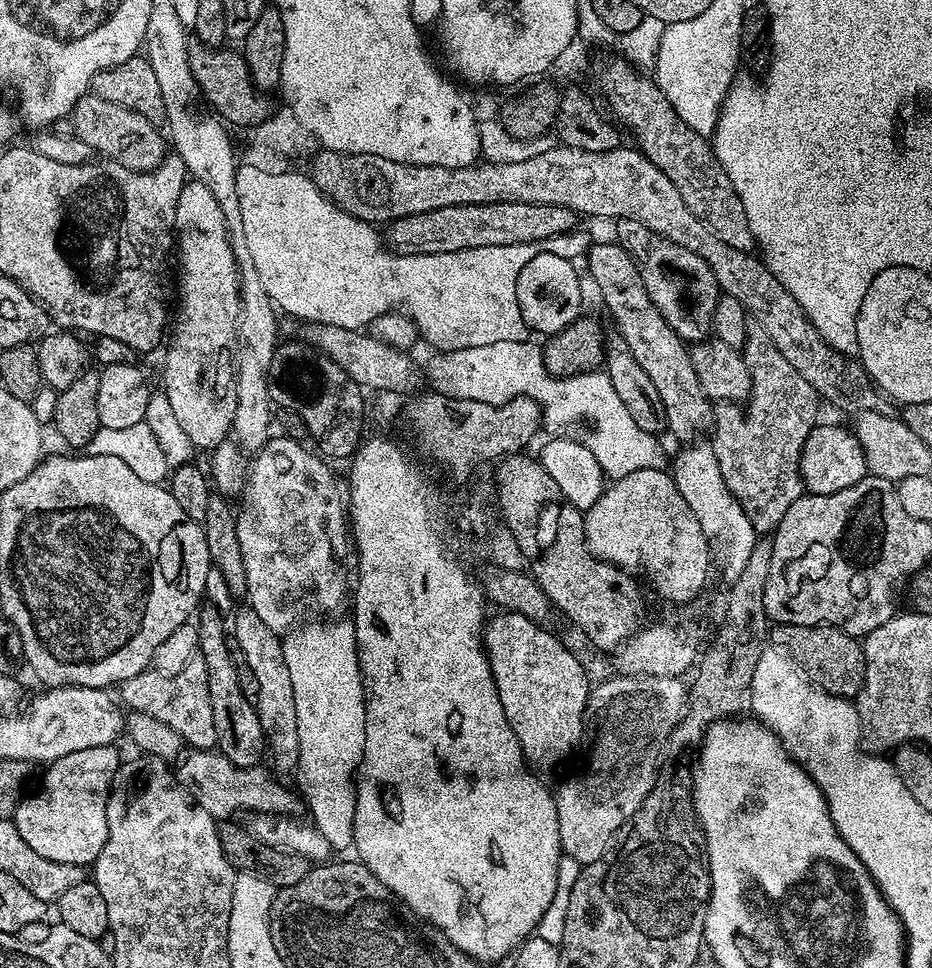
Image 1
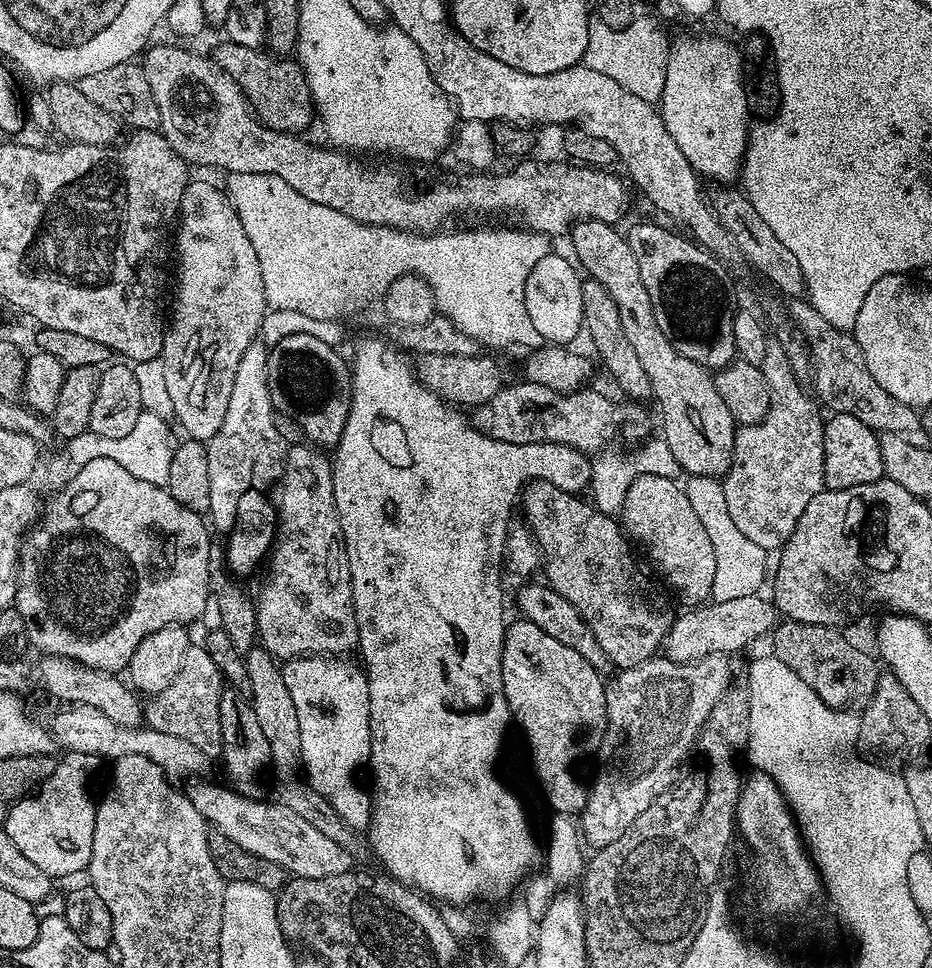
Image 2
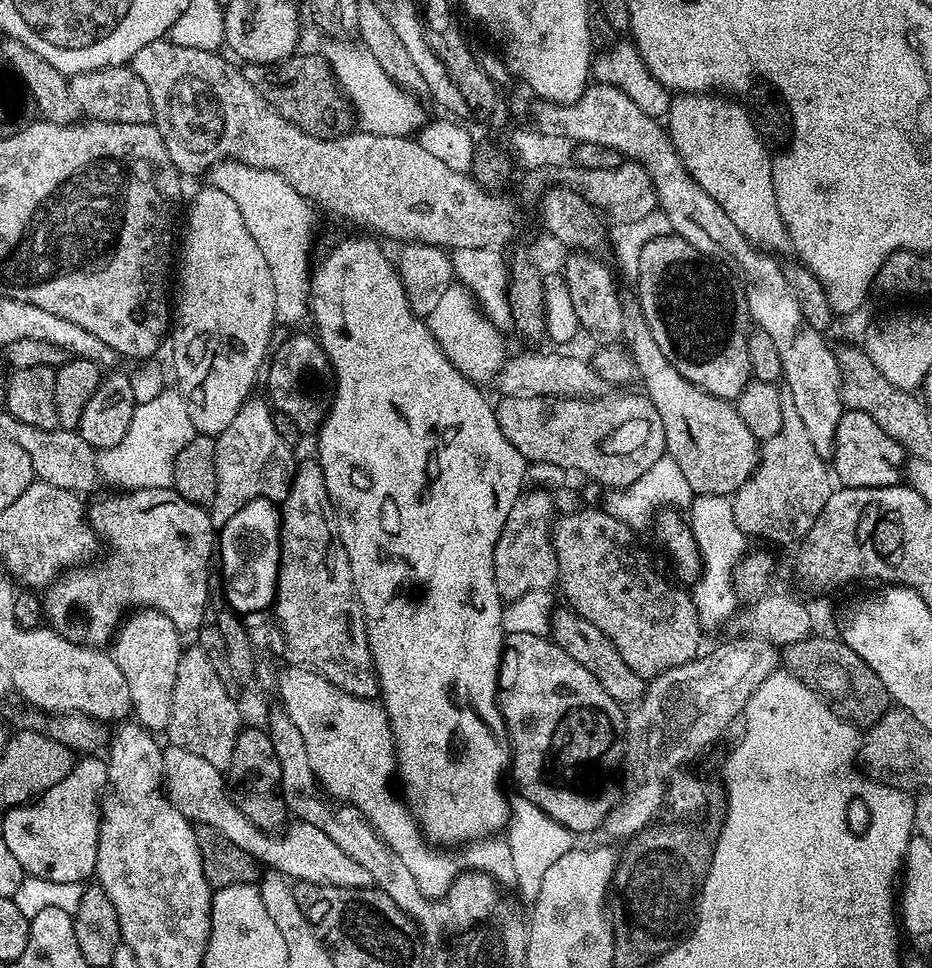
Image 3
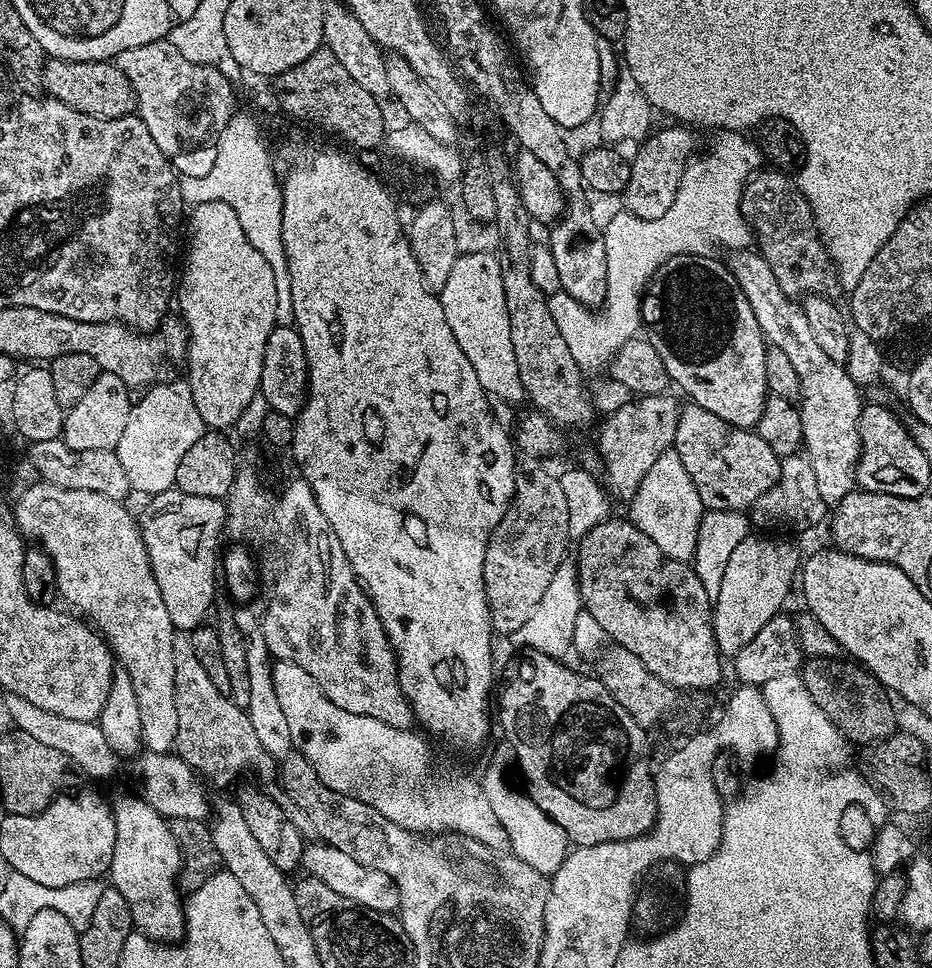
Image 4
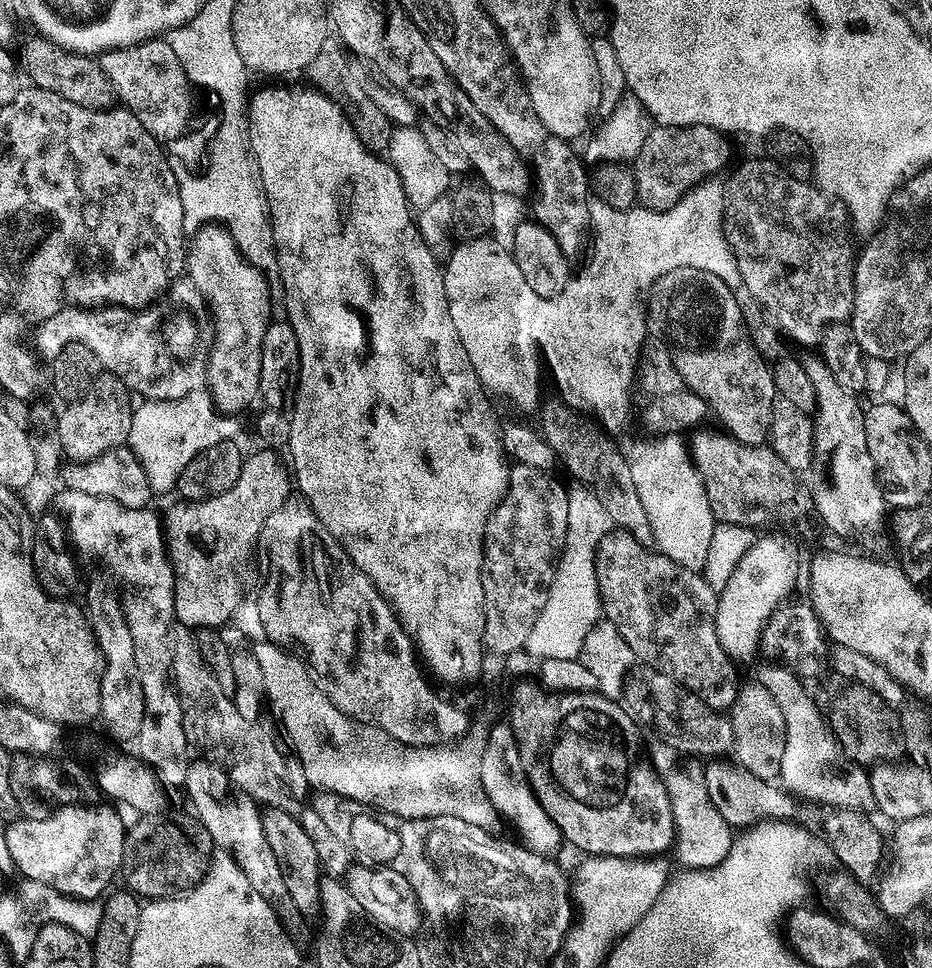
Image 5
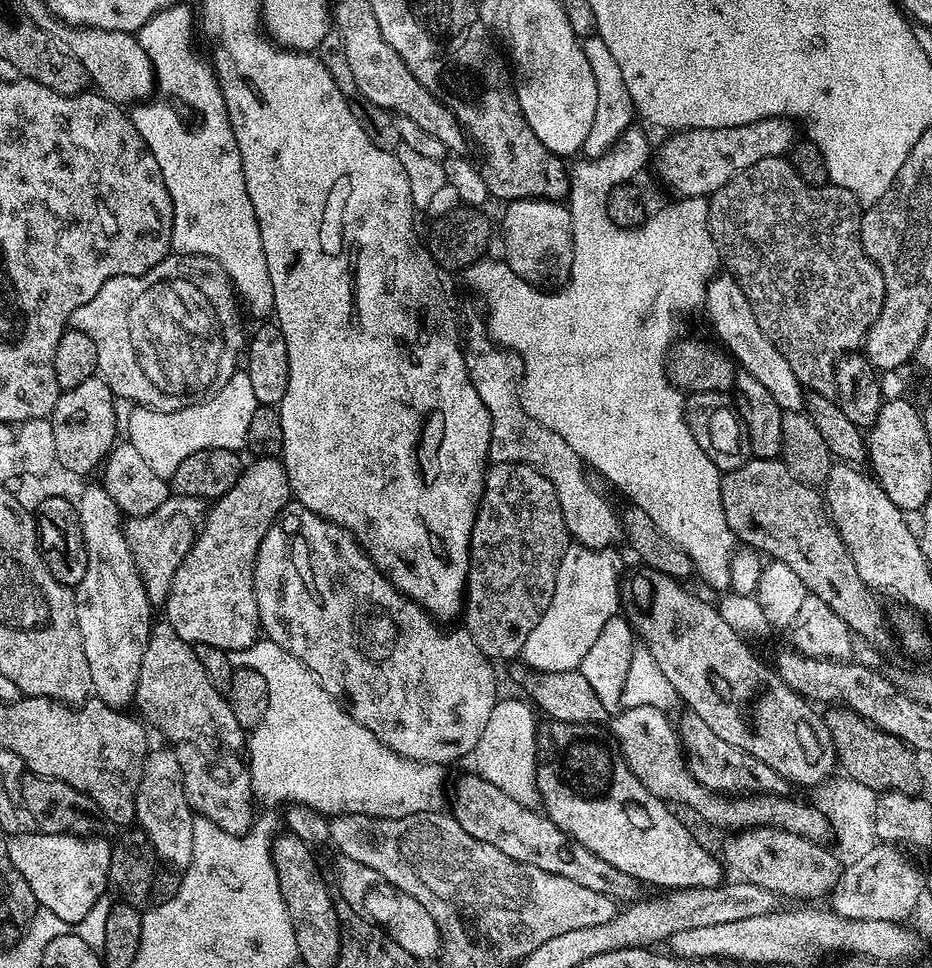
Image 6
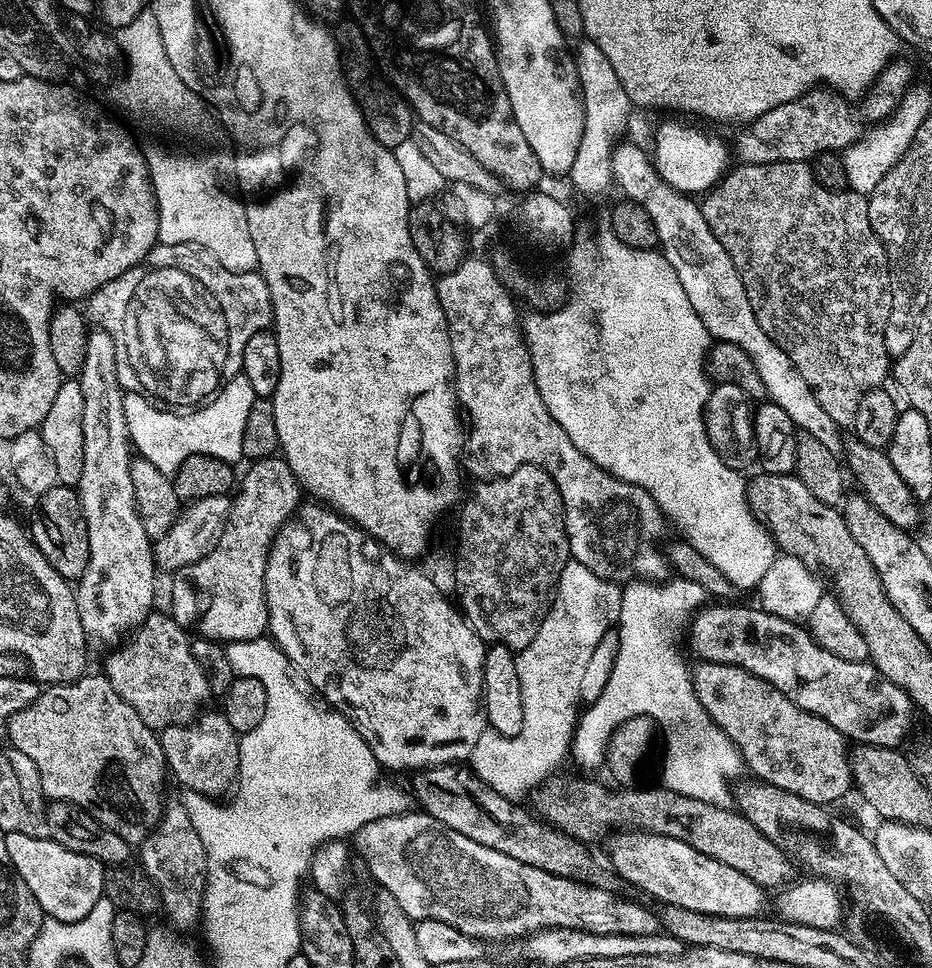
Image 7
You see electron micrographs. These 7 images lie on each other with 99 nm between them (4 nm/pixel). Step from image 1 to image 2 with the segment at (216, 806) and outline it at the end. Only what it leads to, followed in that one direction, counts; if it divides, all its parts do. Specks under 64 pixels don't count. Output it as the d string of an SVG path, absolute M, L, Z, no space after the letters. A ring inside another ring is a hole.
M68 704L61 708L64 709L52 716L50 731L53 741L59 747L61 744L64 752L94 754L108 762L121 760L123 756L130 754L138 754L142 758L150 758L150 762L154 762L154 766L163 770L173 782L203 777L210 764L210 757L202 754L198 746L186 742L186 738L178 738L174 734L162 734L162 730L154 730L147 726L138 728L118 726L118 722L110 722L110 718L106 718L102 710L94 710L94 706Z

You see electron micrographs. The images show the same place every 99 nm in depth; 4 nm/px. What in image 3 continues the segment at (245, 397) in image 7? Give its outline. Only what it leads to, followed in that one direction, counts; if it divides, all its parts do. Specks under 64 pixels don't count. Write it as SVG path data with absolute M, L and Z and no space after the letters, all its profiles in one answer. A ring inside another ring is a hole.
M163 390L157 394L156 398L151 399L148 402L137 403L134 410L134 418L130 418L130 430L126 430L126 438L122 438L122 442L118 442L118 446L110 446L109 448L101 448L96 453L96 469L101 477L104 476L110 483L116 484L112 486L119 486L124 490L131 490L133 488L170 488L172 487L172 479L174 478L174 460L178 456L178 452L182 450L184 446L197 434L197 430L190 422L190 410L186 410L186 402L179 394L179 391Z

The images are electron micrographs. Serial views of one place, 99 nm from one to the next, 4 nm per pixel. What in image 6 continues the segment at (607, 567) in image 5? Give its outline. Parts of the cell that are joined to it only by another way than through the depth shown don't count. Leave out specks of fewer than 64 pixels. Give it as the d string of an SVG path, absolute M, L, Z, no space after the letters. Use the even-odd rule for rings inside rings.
M639 571L623 577L620 586L623 615L639 643L648 648L654 662L658 662L658 670L666 674L673 693L688 703L687 711L698 714L698 718L702 718L718 738L730 742L730 746L738 746L738 750L754 754L758 762L766 762L766 766L789 785L801 784L810 790L823 785L838 768L834 738L823 715L816 713L812 709L815 707L803 696L793 695L792 700L788 700L790 689L780 682L766 685L760 700L764 708L770 707L772 700L785 703L784 716L778 717L776 724L756 728L750 717L740 716L740 711L759 690L760 680L768 676L759 658L748 649L749 641L726 624L715 603L699 600L684 589L687 587L681 581L661 572Z

